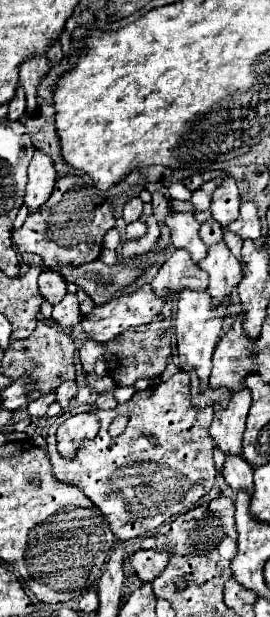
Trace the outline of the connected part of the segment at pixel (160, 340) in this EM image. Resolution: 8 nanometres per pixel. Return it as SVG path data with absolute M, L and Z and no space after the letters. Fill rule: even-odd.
M169 299L165 306L162 308L161 313L154 318L152 323L148 325L142 325L142 327L132 327L128 331L124 331L122 335L114 337L112 341L108 343L96 343L92 339L88 339L82 349L80 349L80 361L82 361L82 367L86 373L92 373L94 371L94 361L104 357L104 361L108 363L108 373L114 379L114 383L118 387L124 387L124 385L134 385L140 377L146 377L146 379L152 379L152 377L160 377L166 369L166 361L170 357L170 335L172 335L172 308L173 300ZM136 335L138 335L138 343L136 341ZM144 345L144 347L140 347Z

